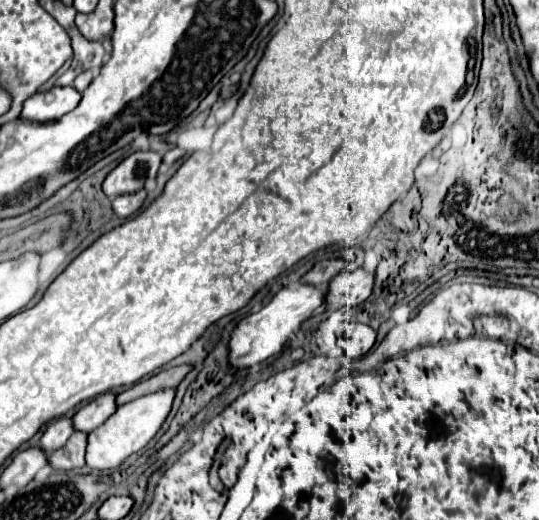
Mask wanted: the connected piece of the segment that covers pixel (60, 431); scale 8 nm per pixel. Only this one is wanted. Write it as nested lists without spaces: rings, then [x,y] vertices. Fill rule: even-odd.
[[[61,417],[61,419],[55,419],[47,425],[47,429],[43,431],[41,439],[39,439],[39,447],[49,455],[53,453],[55,449],[61,449],[61,445],[65,445],[65,441],[71,437],[73,433],[73,427],[71,427],[71,419],[67,417]]]

